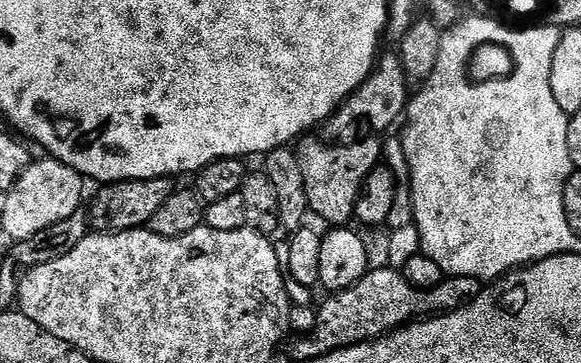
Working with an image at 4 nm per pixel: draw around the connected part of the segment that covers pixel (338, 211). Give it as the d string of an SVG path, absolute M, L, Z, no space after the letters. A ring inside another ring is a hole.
M314 135L299 140L296 145L300 175L304 175L304 191L310 204L309 212L314 213L330 227L346 227L354 221L354 208L358 194L362 191L362 182L373 169L379 168L382 157L382 145L377 136L355 139L352 144L327 143L317 141Z

